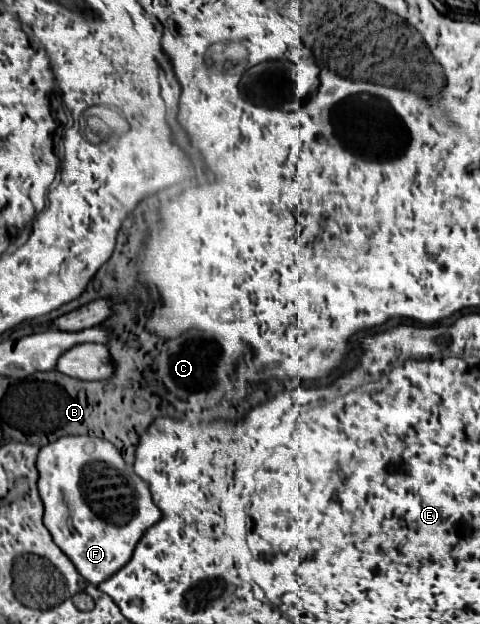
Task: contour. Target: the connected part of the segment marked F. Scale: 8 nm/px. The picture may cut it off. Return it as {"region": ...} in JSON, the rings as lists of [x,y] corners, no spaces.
{"region":[[[63,436],[41,448],[37,470],[37,486],[45,504],[43,522],[55,544],[91,584],[101,584],[113,576],[113,572],[121,570],[131,560],[145,530],[161,518],[147,482],[125,464],[119,450],[103,438]]]}

